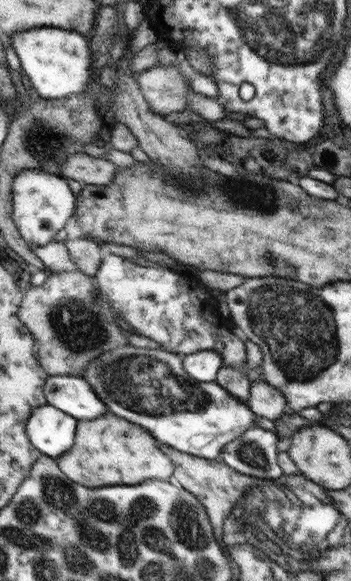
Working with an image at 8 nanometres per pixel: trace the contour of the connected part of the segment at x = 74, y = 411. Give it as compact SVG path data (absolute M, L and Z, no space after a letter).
M50 376L45 379L44 394L46 404L77 420L88 421L110 412L93 387L80 376Z

